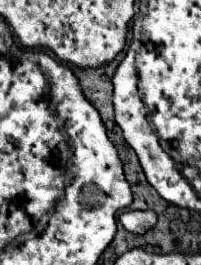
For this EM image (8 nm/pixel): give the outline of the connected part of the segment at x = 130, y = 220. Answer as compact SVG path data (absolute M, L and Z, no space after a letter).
M143 210L143 212L123 212L119 216L119 222L123 224L125 230L133 232L133 234L145 234L147 230L151 230L157 224L157 214L153 210Z

